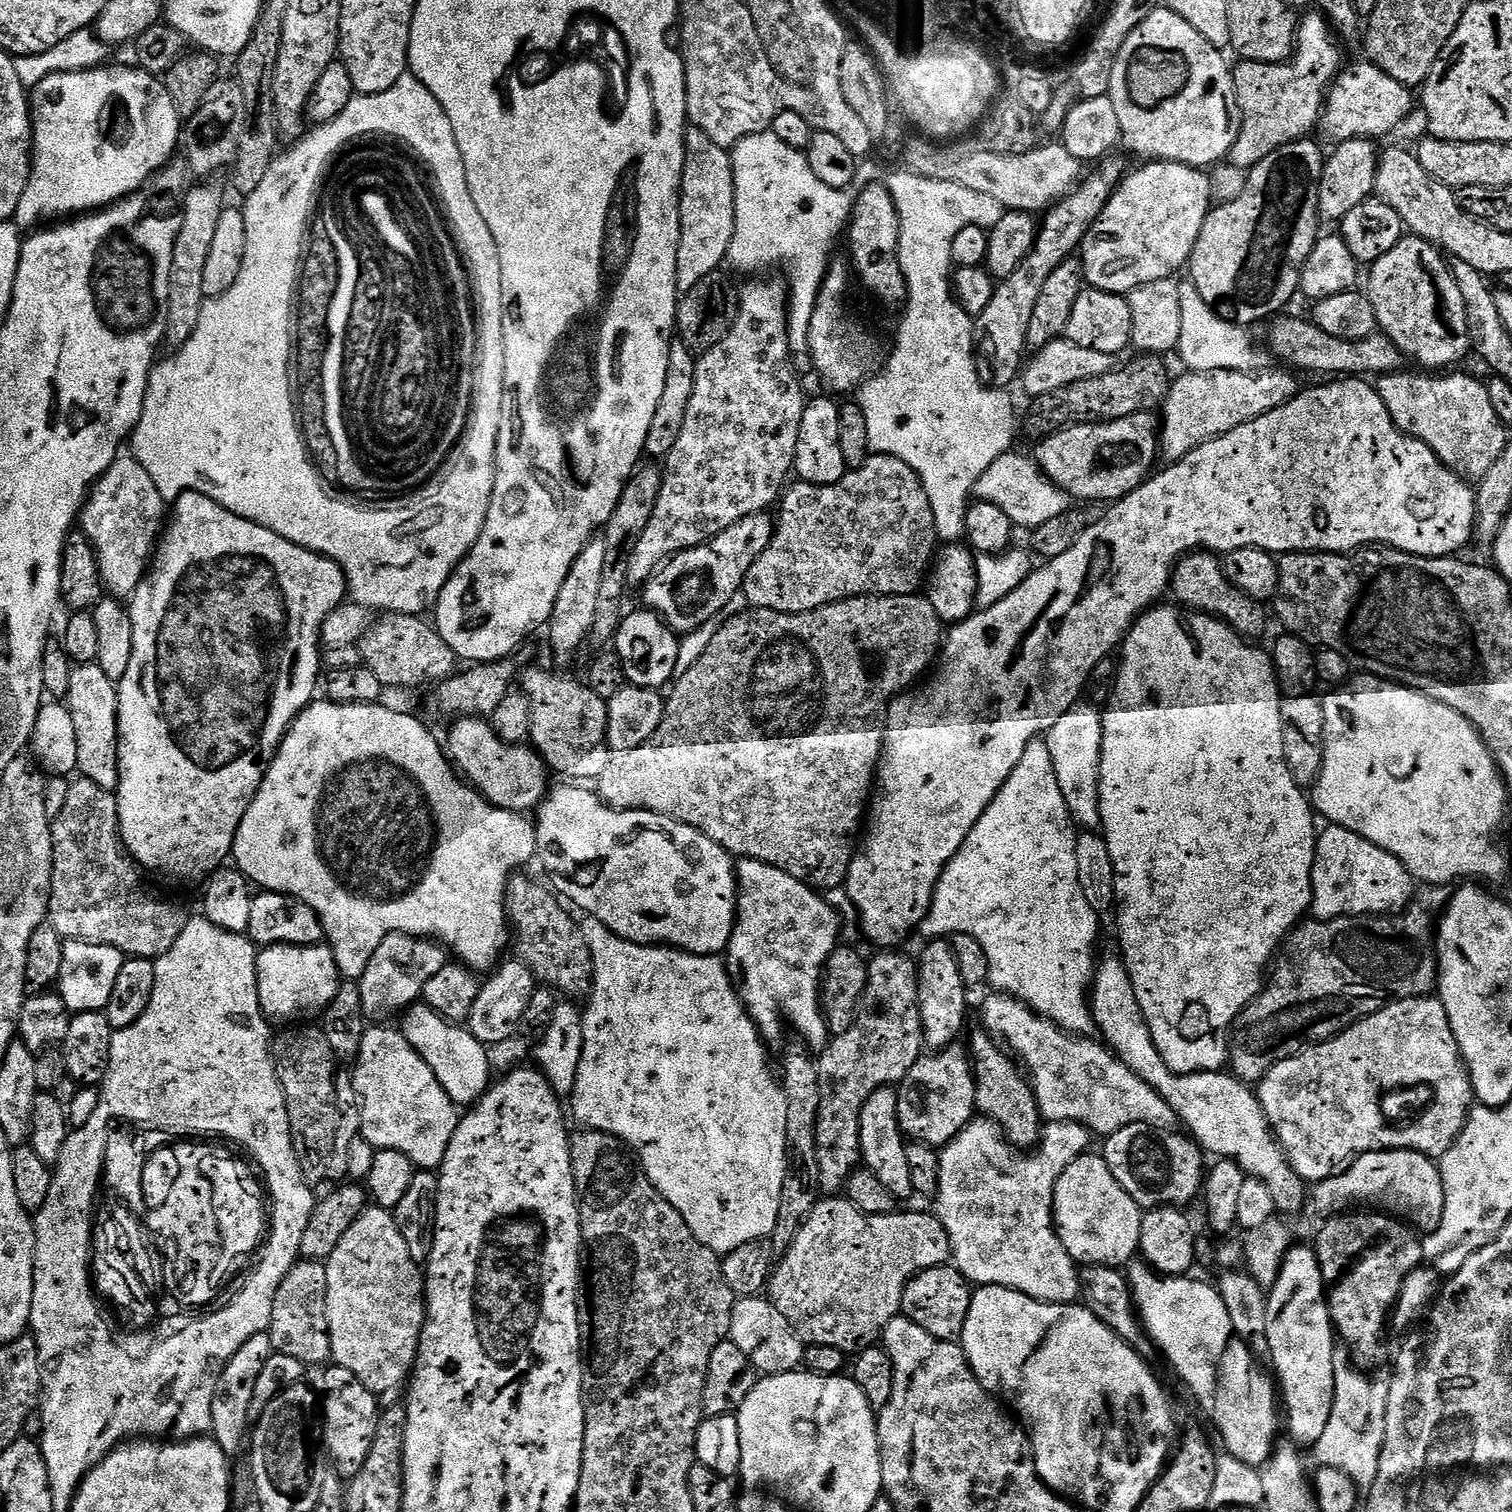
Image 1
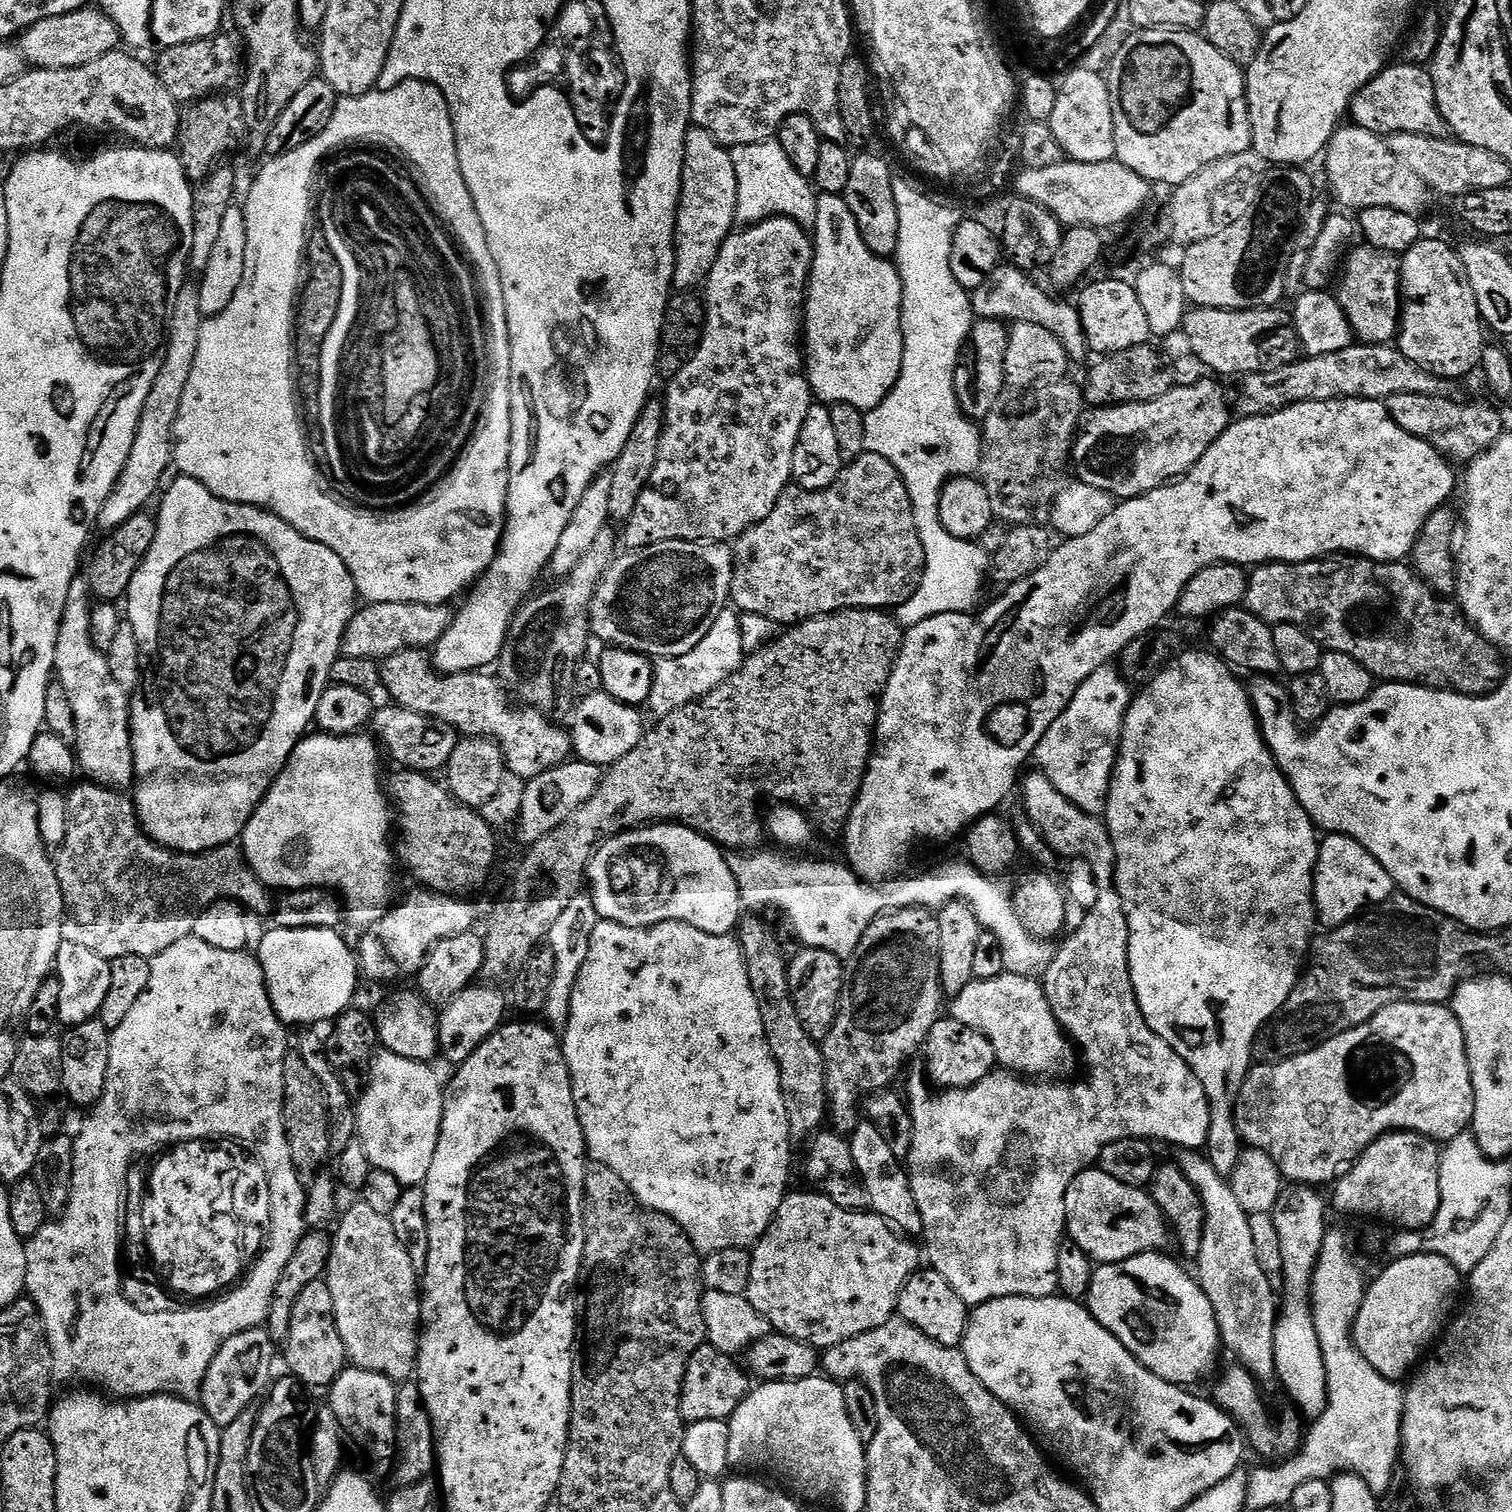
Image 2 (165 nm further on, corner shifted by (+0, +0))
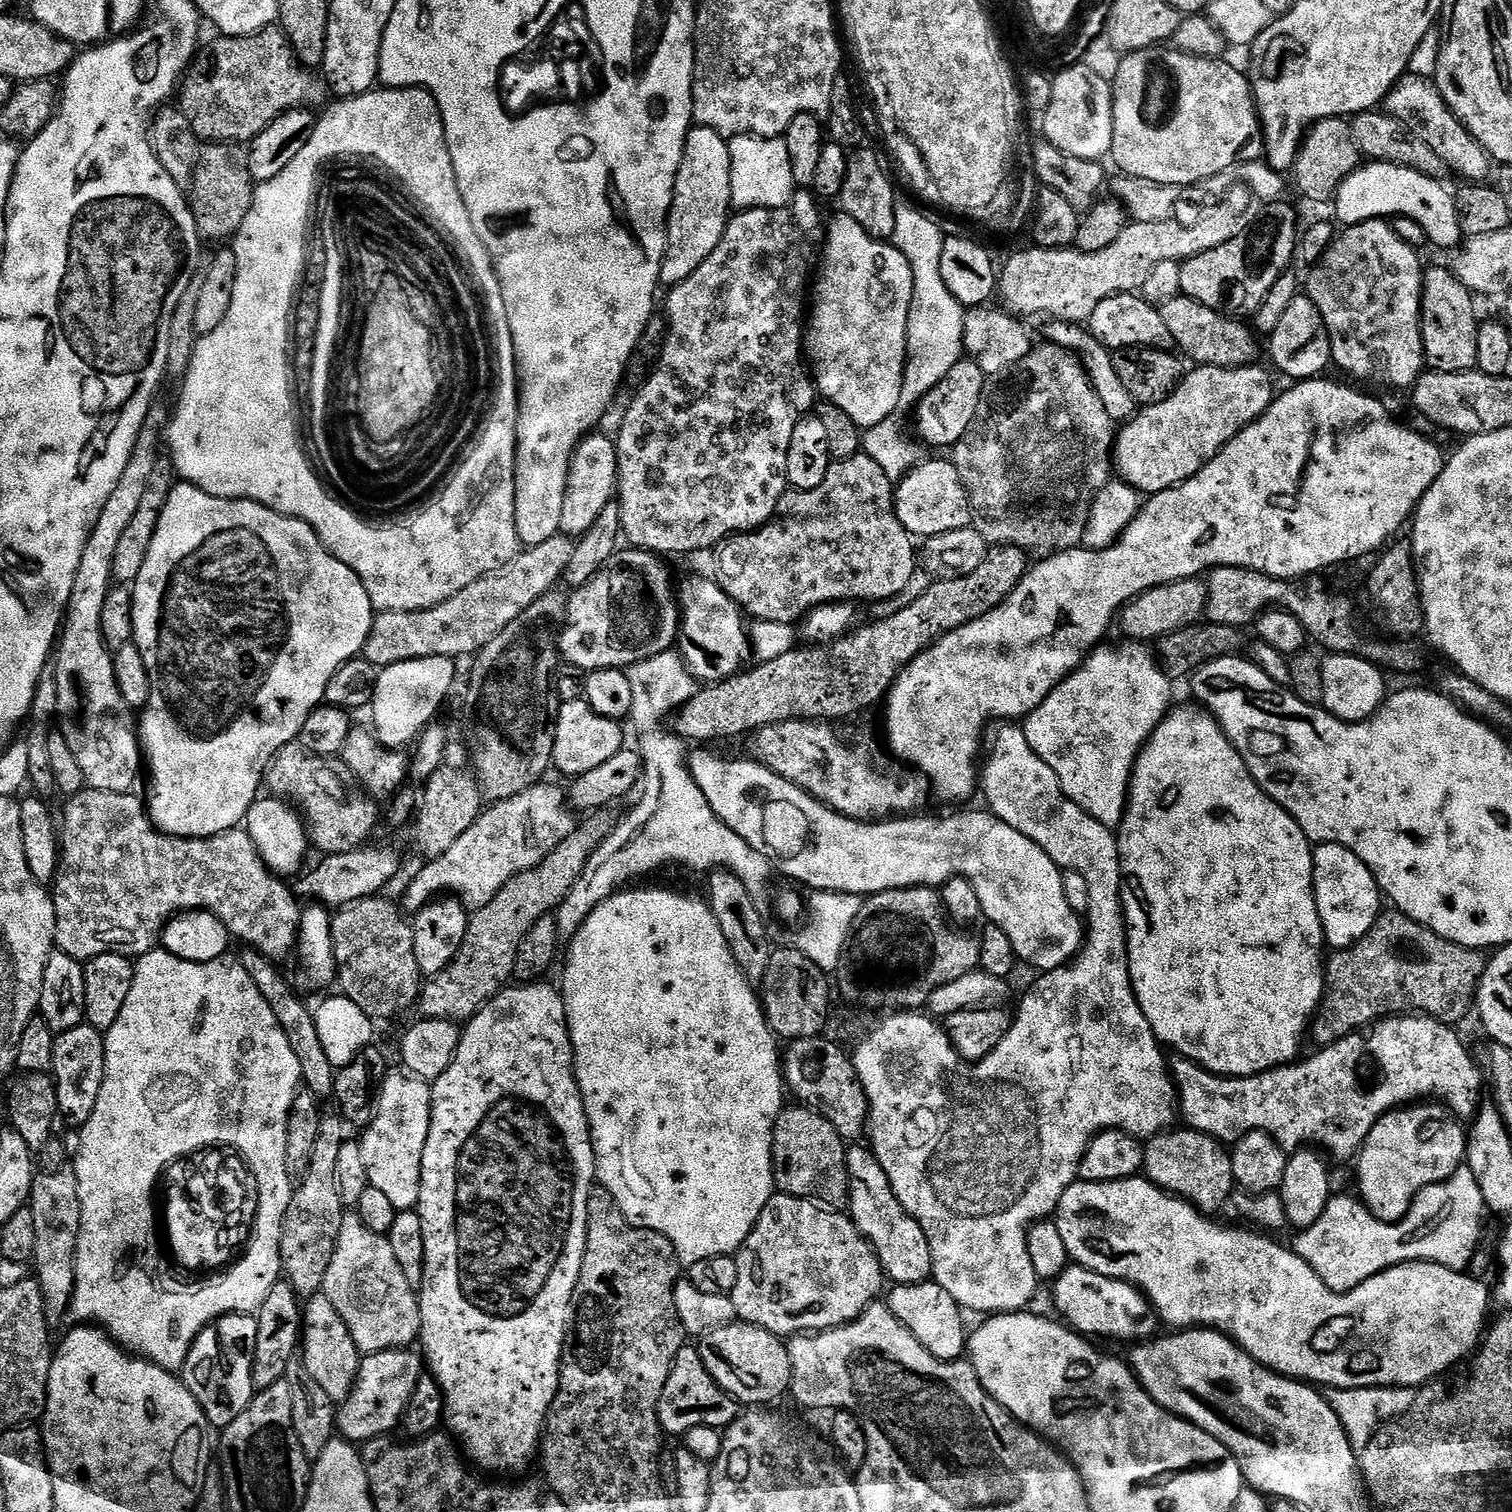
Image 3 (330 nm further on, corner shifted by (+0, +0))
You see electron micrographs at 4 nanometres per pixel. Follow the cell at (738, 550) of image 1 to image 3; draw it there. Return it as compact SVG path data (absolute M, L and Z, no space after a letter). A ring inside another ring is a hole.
M629 547L628 552L617 551L610 558L608 567L603 568L590 582L575 589L568 596L568 613L558 637L558 652L563 663L583 668L585 673L599 668L629 669L651 656L669 651L678 640L678 618L674 616L676 606L674 592L670 590L668 568L661 557L642 548Z

